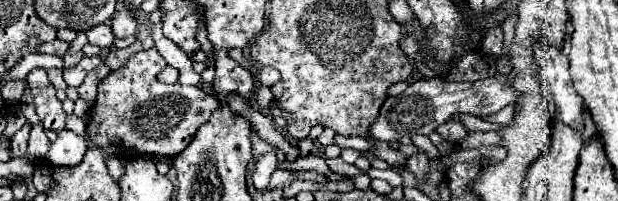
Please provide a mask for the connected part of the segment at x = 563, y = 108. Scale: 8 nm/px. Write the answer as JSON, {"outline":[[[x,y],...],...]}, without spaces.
{"outline":[[[535,42],[533,58],[541,66],[541,74],[549,82],[549,92],[557,104],[557,120],[583,130],[583,102],[573,88],[569,74],[569,56],[555,46],[545,46]]]}

